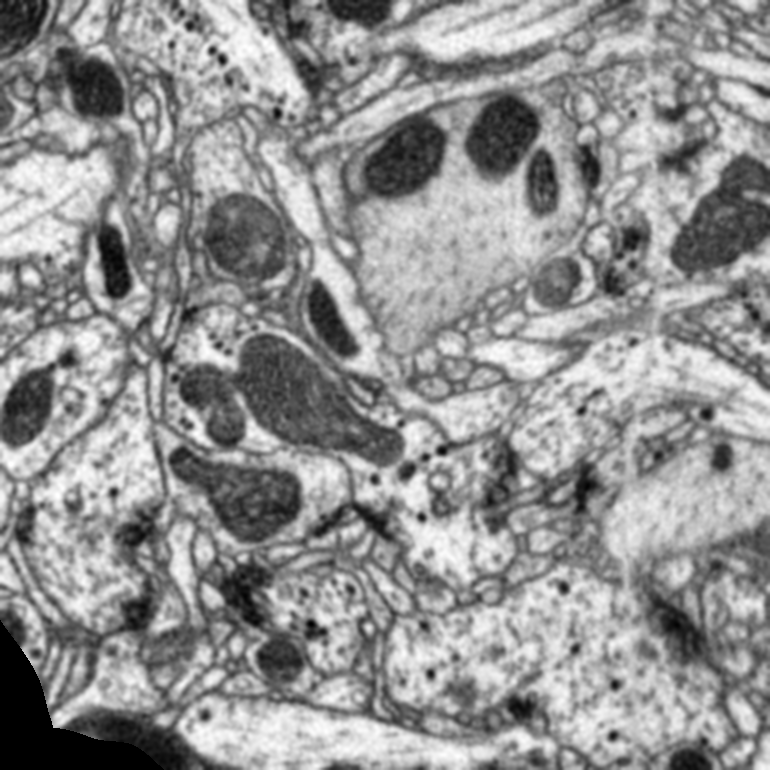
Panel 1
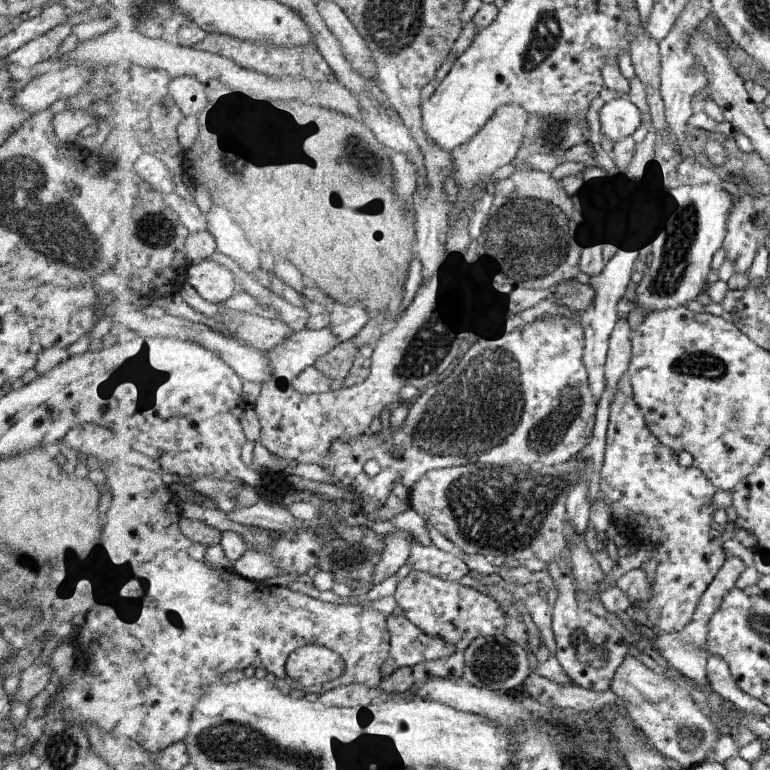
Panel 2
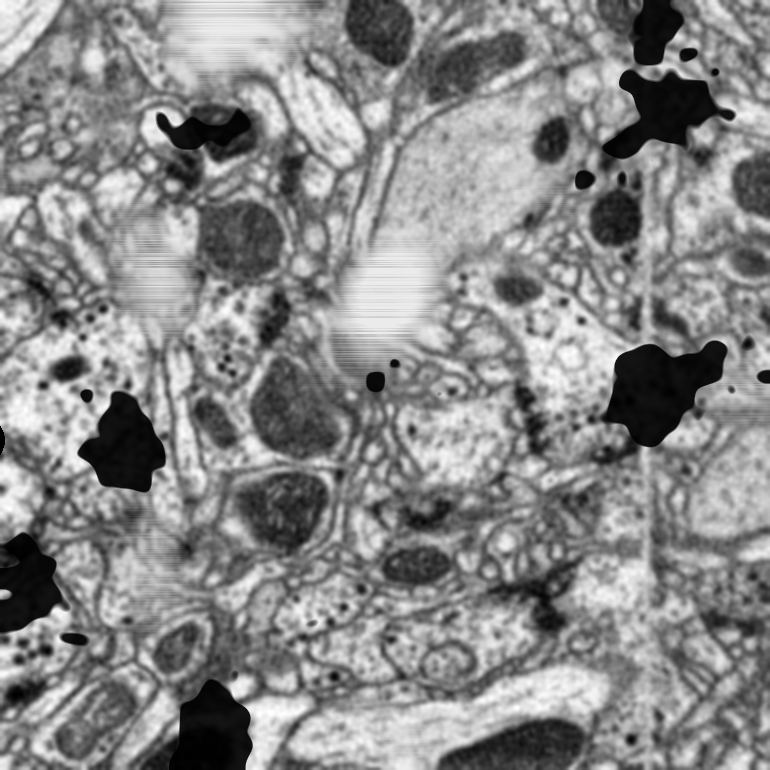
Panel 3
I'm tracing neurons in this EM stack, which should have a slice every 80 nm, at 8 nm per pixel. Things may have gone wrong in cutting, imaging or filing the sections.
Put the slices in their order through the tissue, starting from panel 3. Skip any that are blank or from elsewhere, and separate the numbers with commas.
3, 2, 1

